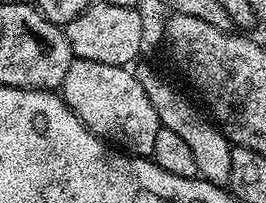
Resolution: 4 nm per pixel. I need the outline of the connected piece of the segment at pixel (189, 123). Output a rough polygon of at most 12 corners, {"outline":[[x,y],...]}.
{"outline":[[137,67],[161,125],[188,143],[199,179],[230,178],[233,145],[154,69]]}

